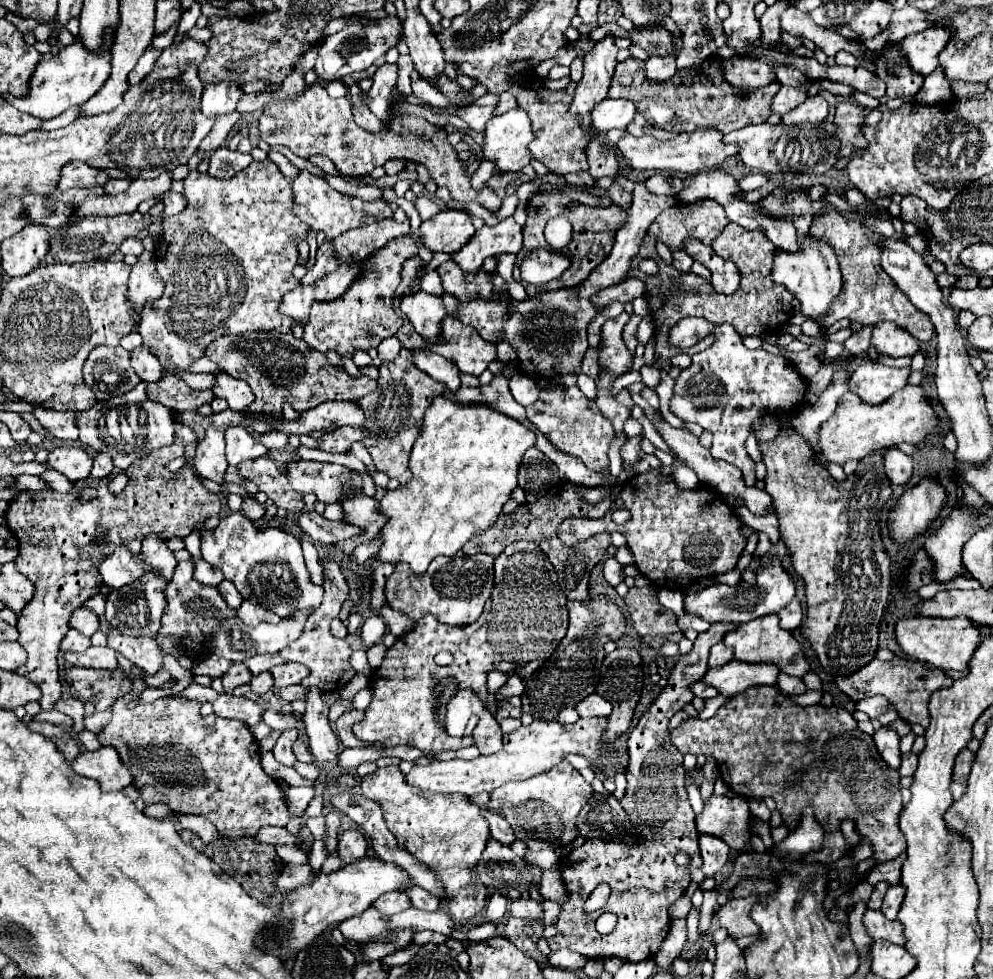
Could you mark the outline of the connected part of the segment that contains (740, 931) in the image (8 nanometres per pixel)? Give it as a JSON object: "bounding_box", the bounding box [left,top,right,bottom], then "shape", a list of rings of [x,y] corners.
{"bounding_box":[718,896,758,938],"shape":[[[748,896],[748,898],[732,898],[724,906],[720,906],[718,914],[718,926],[728,930],[730,938],[742,938],[742,936],[754,936],[758,934],[758,926],[750,922],[750,906],[758,900],[758,896]]]}

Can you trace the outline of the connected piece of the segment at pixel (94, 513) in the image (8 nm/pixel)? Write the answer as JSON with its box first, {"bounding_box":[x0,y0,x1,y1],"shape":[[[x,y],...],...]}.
{"bounding_box":[6,454,224,710],"shape":[[[150,454],[142,462],[138,462],[138,466],[130,466],[130,470],[126,472],[130,482],[128,482],[126,490],[120,492],[118,496],[112,496],[106,490],[106,486],[100,486],[98,494],[90,500],[82,500],[80,492],[76,496],[52,494],[52,508],[50,508],[50,492],[48,494],[22,492],[16,500],[10,502],[10,506],[6,510],[6,524],[8,524],[10,532],[14,534],[14,538],[20,542],[18,556],[16,556],[14,564],[36,586],[34,598],[30,600],[26,610],[18,616],[18,624],[16,624],[18,632],[20,632],[18,642],[28,652],[26,666],[18,668],[16,672],[20,676],[30,678],[42,690],[42,698],[40,698],[42,710],[52,710],[54,702],[62,694],[56,658],[58,658],[58,650],[60,650],[60,640],[70,630],[68,618],[84,600],[92,598],[98,592],[96,586],[102,584],[102,580],[98,576],[92,576],[92,570],[86,570],[88,566],[92,568],[94,558],[102,558],[114,546],[120,546],[120,544],[126,544],[130,550],[140,550],[142,538],[148,532],[158,532],[158,536],[162,536],[164,540],[172,538],[172,536],[186,538],[194,530],[196,524],[206,522],[212,516],[218,516],[222,510],[224,498],[220,494],[212,494],[212,492],[204,490],[196,482],[196,472],[192,468],[180,468],[178,472],[170,472],[166,468],[168,462],[162,464],[160,460],[158,462],[156,460],[158,458],[154,454]]]}

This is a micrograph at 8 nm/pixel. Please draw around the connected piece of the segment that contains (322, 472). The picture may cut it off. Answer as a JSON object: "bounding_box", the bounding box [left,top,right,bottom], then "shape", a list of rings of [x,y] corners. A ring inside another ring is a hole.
{"bounding_box":[286,460,360,504],"shape":[[[294,460],[286,466],[288,484],[298,494],[314,494],[324,504],[342,502],[338,484],[346,478],[354,478],[354,484],[360,486],[360,474],[350,472],[340,464],[312,462],[312,460]],[[316,490],[316,492],[314,492]]]}

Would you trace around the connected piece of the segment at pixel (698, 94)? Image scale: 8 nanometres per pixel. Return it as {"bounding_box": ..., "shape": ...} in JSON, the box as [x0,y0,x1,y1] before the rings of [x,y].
{"bounding_box":[608,58,778,134],"shape":[[[630,58],[617,64],[608,98],[632,100],[634,104],[638,104],[638,112],[642,112],[650,124],[672,132],[694,132],[700,128],[714,128],[722,134],[728,134],[732,130],[744,128],[746,124],[762,124],[772,114],[770,98],[778,92],[778,82],[750,90],[746,98],[738,100],[732,96],[728,82],[722,78],[720,64],[714,66],[714,62],[708,60],[708,66],[704,66],[704,70],[706,74],[702,73],[702,66],[695,68],[695,71],[693,68],[687,72],[677,71],[671,79],[657,82],[646,77],[642,60]]]}

